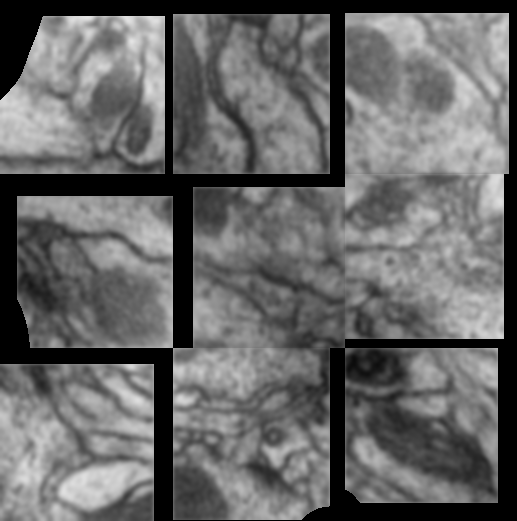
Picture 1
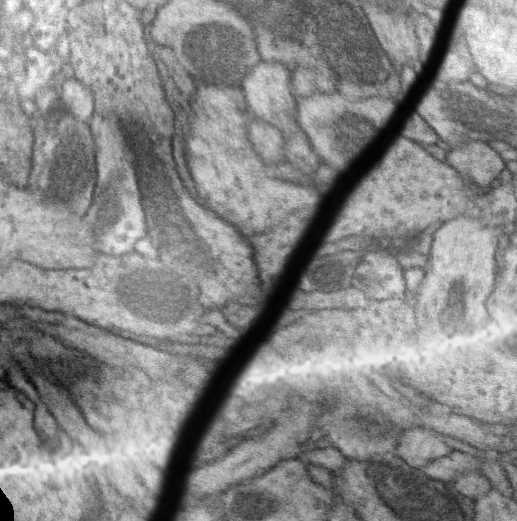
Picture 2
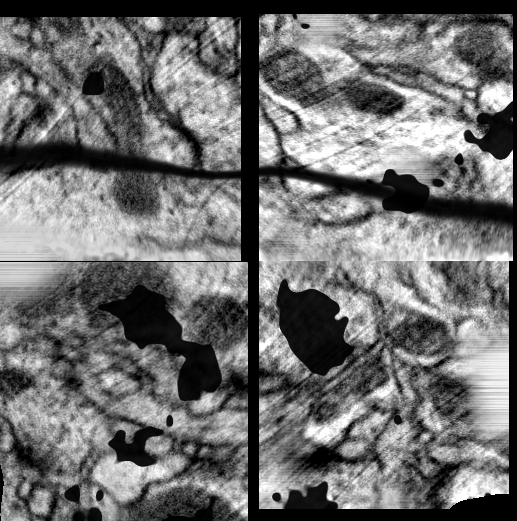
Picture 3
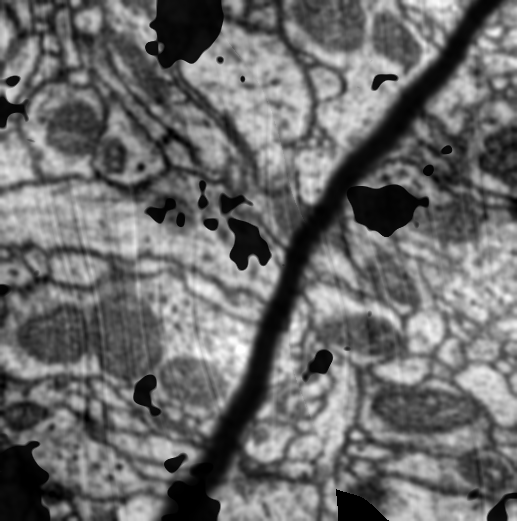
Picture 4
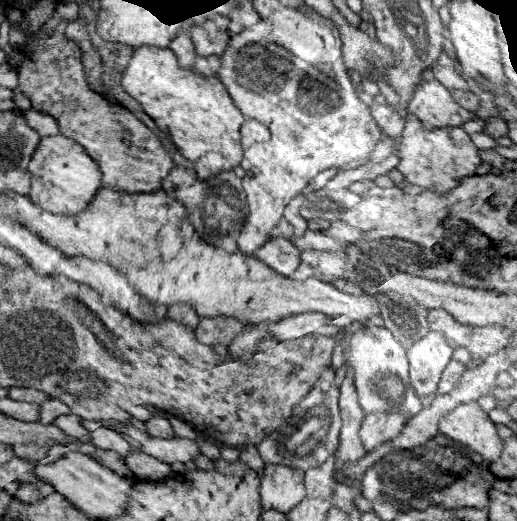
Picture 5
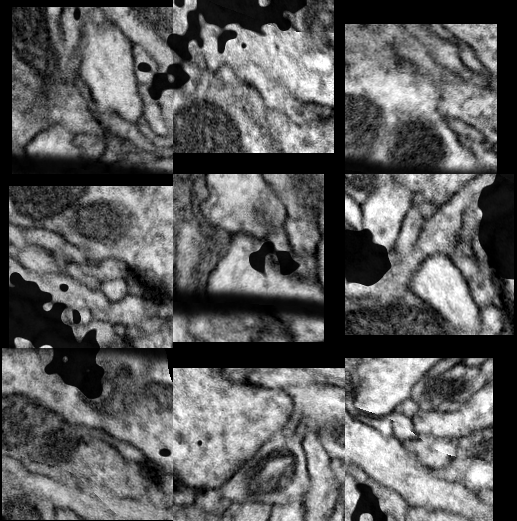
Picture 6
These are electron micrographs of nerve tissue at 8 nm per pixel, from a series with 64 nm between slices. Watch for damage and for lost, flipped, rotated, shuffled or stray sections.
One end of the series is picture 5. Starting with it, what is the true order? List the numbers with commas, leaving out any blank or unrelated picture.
5, 6, 4, 3, 1, 2

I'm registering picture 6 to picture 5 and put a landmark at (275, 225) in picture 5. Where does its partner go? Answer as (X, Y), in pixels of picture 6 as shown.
(399, 401)

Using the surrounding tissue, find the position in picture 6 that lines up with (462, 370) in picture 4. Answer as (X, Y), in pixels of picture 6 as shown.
(421, 268)

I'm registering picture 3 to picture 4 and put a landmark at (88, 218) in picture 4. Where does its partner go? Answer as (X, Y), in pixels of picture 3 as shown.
(74, 203)

